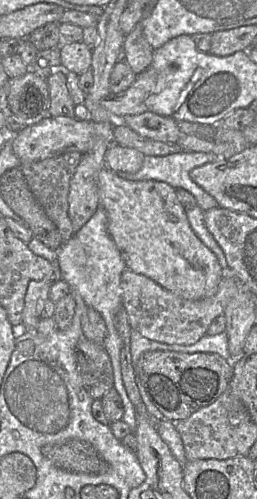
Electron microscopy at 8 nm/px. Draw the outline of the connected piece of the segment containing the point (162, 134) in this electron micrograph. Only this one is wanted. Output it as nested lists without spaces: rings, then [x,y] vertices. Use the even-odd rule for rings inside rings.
[[[150,111],[138,115],[127,115],[122,119],[117,119],[117,122],[121,122],[137,134],[155,141],[177,144],[182,135],[177,121]]]

